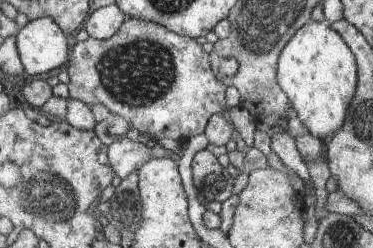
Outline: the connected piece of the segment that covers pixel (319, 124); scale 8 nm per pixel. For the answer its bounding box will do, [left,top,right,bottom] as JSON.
[278,19,355,143]

